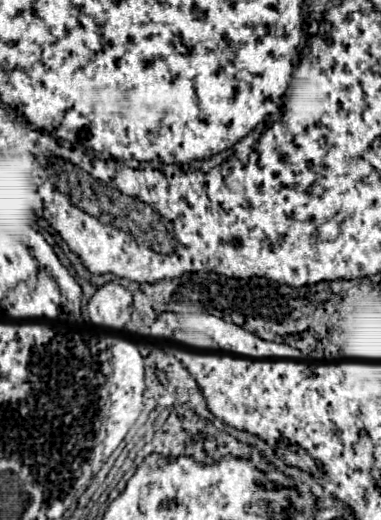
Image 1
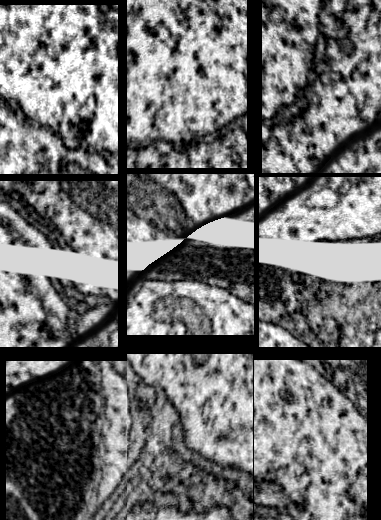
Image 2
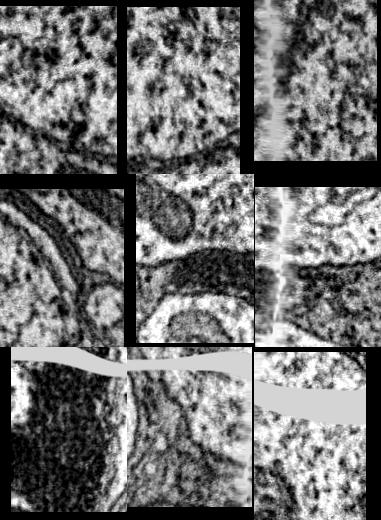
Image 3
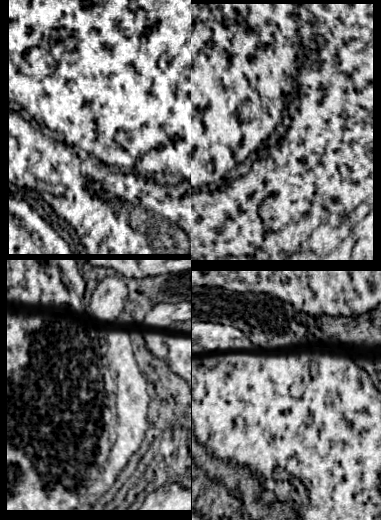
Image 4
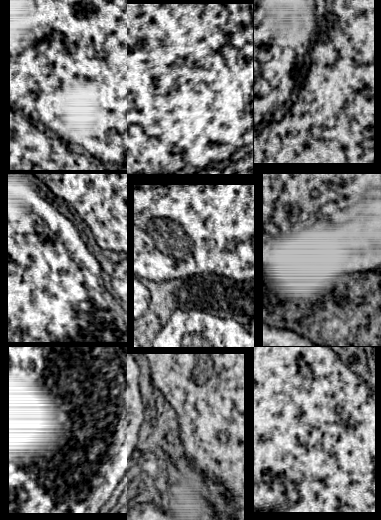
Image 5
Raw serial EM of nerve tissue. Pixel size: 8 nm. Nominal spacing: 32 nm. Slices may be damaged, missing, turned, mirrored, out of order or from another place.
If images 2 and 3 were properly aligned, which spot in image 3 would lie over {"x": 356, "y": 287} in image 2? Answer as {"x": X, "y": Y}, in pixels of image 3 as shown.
{"x": 366, "y": 278}

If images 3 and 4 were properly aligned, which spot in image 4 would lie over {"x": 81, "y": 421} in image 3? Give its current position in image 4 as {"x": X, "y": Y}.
{"x": 75, "y": 381}

